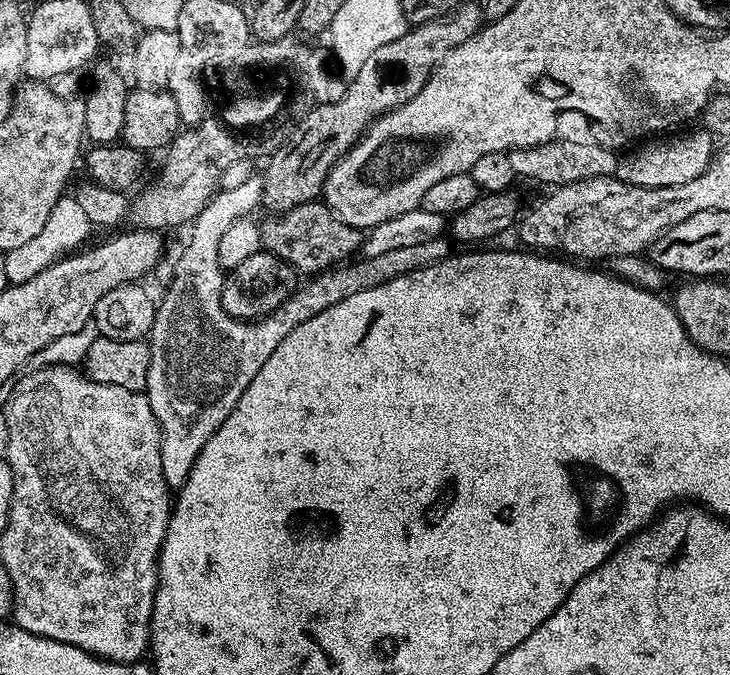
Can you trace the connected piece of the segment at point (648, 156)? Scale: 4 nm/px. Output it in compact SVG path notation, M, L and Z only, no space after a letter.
M680 130L675 134L653 139L651 142L641 143L637 147L641 147L637 152L625 151L623 153L625 156L621 155L616 162L616 179L623 180L625 184L643 188L661 188L662 186L682 186L682 182L690 182L690 178L698 178L698 174L702 174L714 158L714 144L712 148L714 136L707 130L684 131L688 130Z

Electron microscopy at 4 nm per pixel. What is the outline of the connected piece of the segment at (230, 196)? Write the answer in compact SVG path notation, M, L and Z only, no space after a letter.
M253 174L246 182L239 184L234 189L226 189L221 187L219 191L209 198L206 206L200 213L195 216L187 229L188 241L184 244L184 249L180 252L180 257L176 260L176 265L172 268L172 281L168 284L168 289L164 292L164 297L159 297L156 305L156 317L154 318L154 326L148 333L146 339L148 341L148 349L150 350L150 370L146 374L146 395L150 402L150 410L154 410L154 418L160 427L160 445L162 446L162 474L166 478L169 489L178 490L186 482L186 478L190 474L190 470L194 466L194 462L198 458L198 454L202 450L202 446L206 446L206 442L218 430L218 426L222 426L222 422L226 422L226 418L230 414L230 410L234 410L234 406L238 406L238 398L242 398L242 394L246 390L246 386L250 386L250 382L254 382L254 374L258 374L258 370L262 370L266 358L270 358L270 354L274 354L274 350L278 350L278 342L282 342L282 338L286 338L286 334L290 334L290 330L294 330L294 326L302 326L302 322L306 322L309 318L314 318L314 314L322 314L322 310L326 310L330 306L335 306L337 302L342 302L342 298L350 298L350 294L359 294L362 290L370 290L374 286L382 286L382 282L390 282L399 276L410 274L414 270L422 270L426 266L434 266L438 262L442 262L450 254L448 248L449 241L443 235L438 238L430 238L430 242L421 242L415 246L402 246L398 250L390 250L387 254L378 254L377 256L364 256L360 260L353 259L351 262L345 263L343 266L333 266L323 272L315 273L311 278L299 285L296 291L292 293L286 302L282 302L282 306L278 306L270 314L261 316L258 320L236 320L222 306L222 286L226 275L225 269L221 268L218 262L218 241L222 239L222 234L232 223L238 218L255 213L255 208L261 207L264 197L264 181L259 175Z

